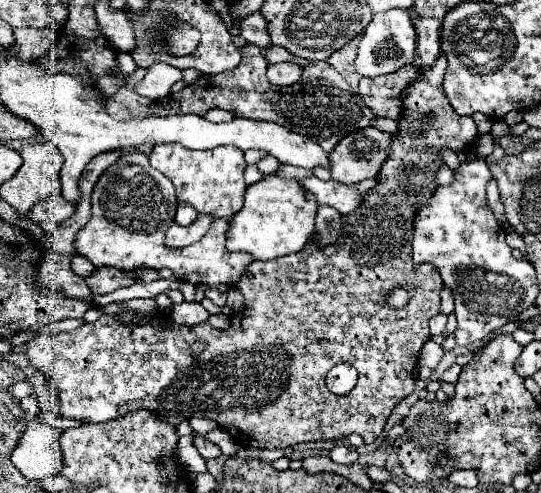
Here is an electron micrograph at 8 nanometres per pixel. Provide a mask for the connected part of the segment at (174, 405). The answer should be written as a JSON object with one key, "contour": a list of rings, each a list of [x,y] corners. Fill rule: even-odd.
{"contour":[[[441,51],[437,61],[431,67],[419,67],[419,75],[413,83],[407,85],[407,89],[403,91],[403,115],[397,121],[399,123],[399,131],[391,135],[391,153],[387,155],[385,163],[379,169],[379,181],[373,189],[369,189],[363,195],[363,203],[359,205],[359,209],[355,213],[343,215],[341,217],[341,235],[337,237],[335,243],[329,245],[319,245],[317,243],[317,235],[313,235],[307,245],[293,255],[285,255],[273,261],[253,261],[249,265],[249,269],[245,269],[237,281],[237,291],[245,297],[245,307],[241,311],[233,313],[233,325],[237,327],[229,327],[225,331],[213,329],[213,327],[205,327],[205,323],[201,325],[177,325],[175,321],[171,321],[173,317],[169,315],[169,311],[157,311],[153,315],[151,321],[139,323],[139,325],[125,325],[121,321],[119,315],[107,315],[103,313],[95,323],[85,323],[81,329],[69,331],[69,333],[59,333],[59,335],[37,335],[35,339],[31,339],[27,343],[25,355],[29,359],[29,363],[39,369],[51,389],[57,395],[57,403],[59,403],[59,413],[63,417],[75,419],[75,421],[83,421],[83,423],[101,423],[113,417],[119,417],[123,413],[127,413],[127,409],[139,409],[145,407],[153,413],[159,413],[161,417],[179,417],[179,419],[191,419],[191,417],[205,417],[205,419],[213,419],[219,423],[219,427],[223,427],[225,431],[231,433],[231,437],[235,439],[237,445],[241,447],[257,447],[257,449],[287,449],[291,445],[297,443],[305,443],[305,441],[339,441],[349,437],[351,433],[359,433],[365,443],[375,443],[375,439],[381,435],[385,421],[391,413],[391,409],[407,395],[413,393],[415,389],[415,371],[417,371],[417,357],[419,357],[419,349],[423,347],[423,343],[429,339],[429,319],[433,315],[439,313],[439,293],[441,293],[441,275],[439,271],[429,265],[429,263],[421,263],[419,267],[415,267],[413,257],[411,257],[411,243],[413,243],[413,221],[417,217],[417,211],[433,197],[437,185],[437,173],[439,169],[445,165],[445,161],[441,159],[441,149],[451,149],[451,151],[473,151],[475,141],[477,141],[477,125],[473,121],[473,117],[467,115],[457,115],[453,111],[453,107],[449,105],[445,91],[443,91],[443,75],[447,69],[447,57]],[[393,285],[413,285],[413,297],[409,301],[409,305],[405,305],[403,309],[389,309],[383,303],[383,295],[385,289],[393,289]],[[195,341],[203,341],[205,349],[199,353],[199,357],[191,355],[191,345]],[[339,363],[351,363],[357,373],[359,373],[359,381],[357,385],[347,393],[347,395],[335,395],[331,391],[327,391],[325,387],[325,375],[329,373],[331,367],[339,365]]]}

